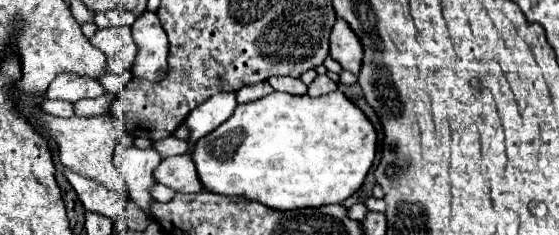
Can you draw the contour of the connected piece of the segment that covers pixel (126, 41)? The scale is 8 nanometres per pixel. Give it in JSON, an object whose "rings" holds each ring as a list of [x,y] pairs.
{"rings":[[[130,26],[98,30],[90,42],[106,54],[108,72],[122,72],[124,68],[132,66],[136,56],[136,44],[132,40]]]}

